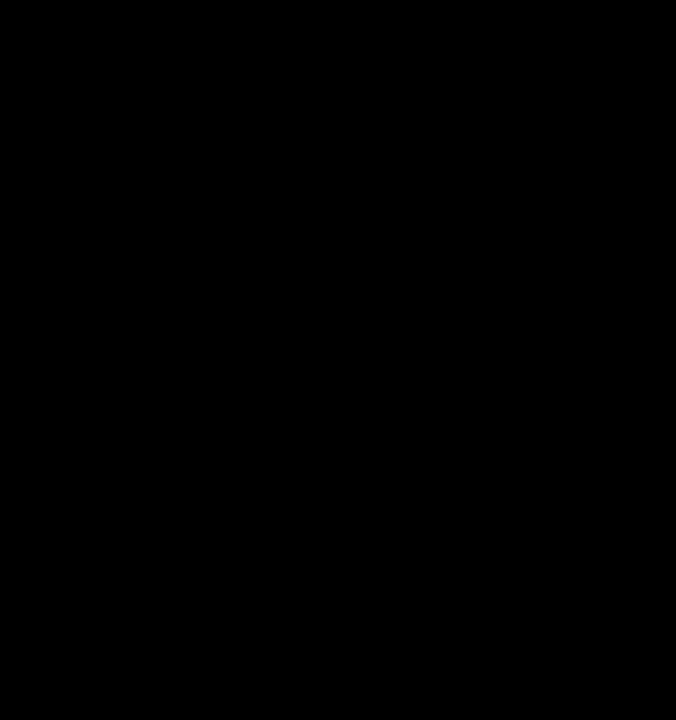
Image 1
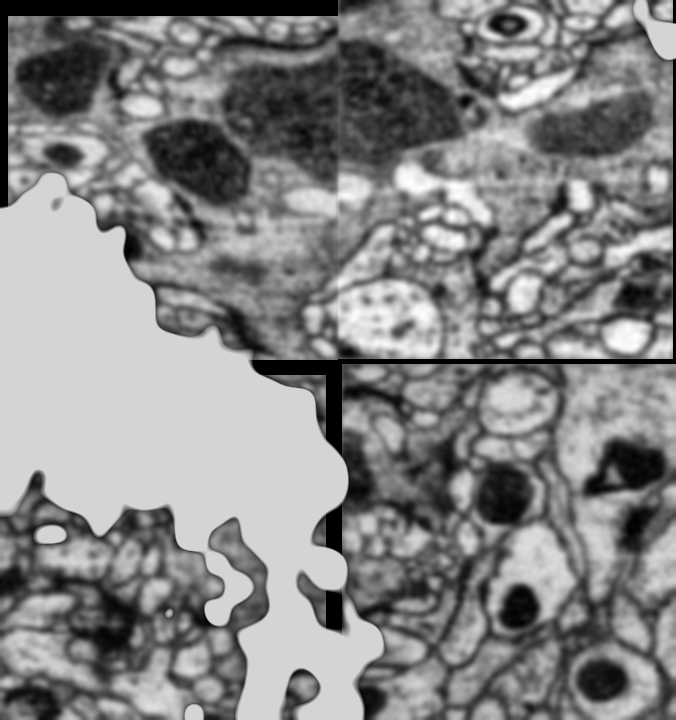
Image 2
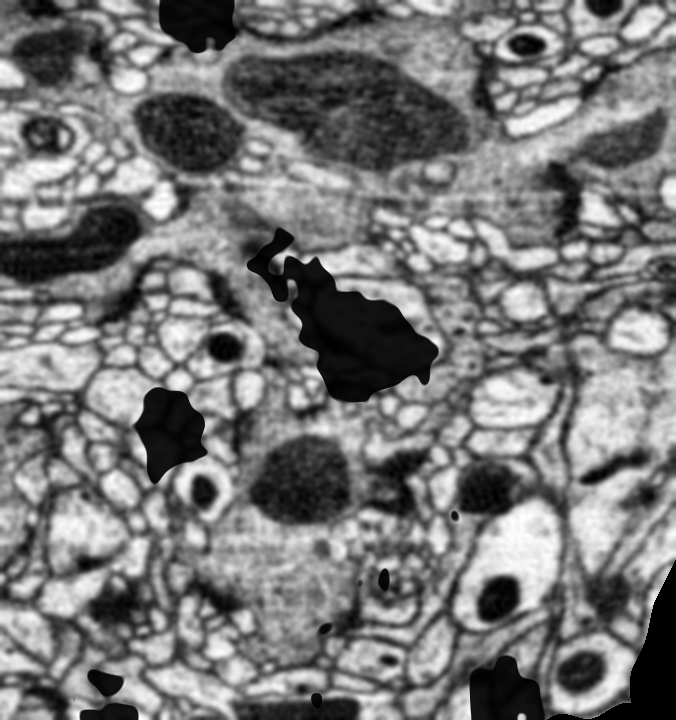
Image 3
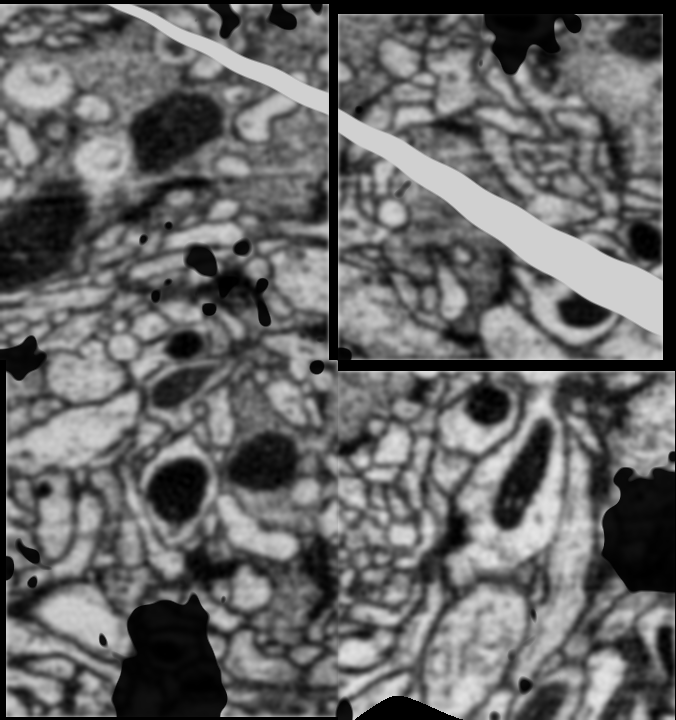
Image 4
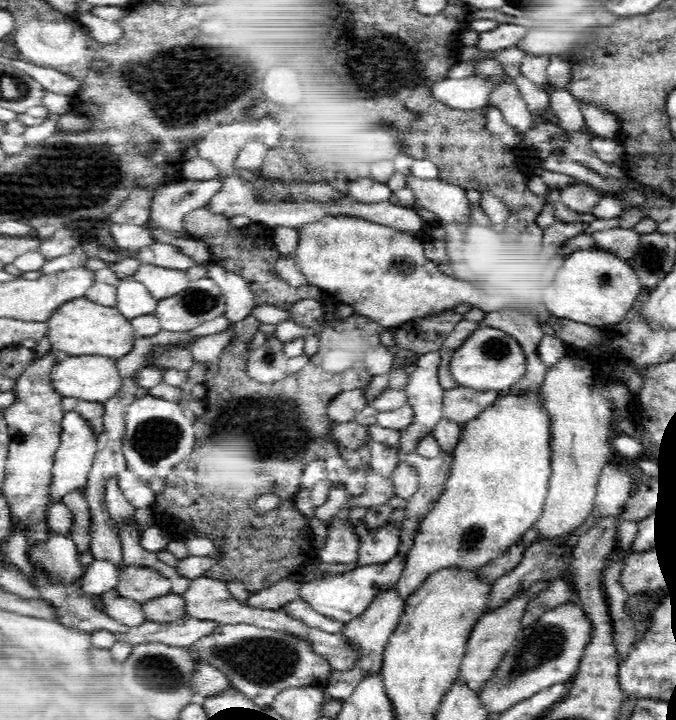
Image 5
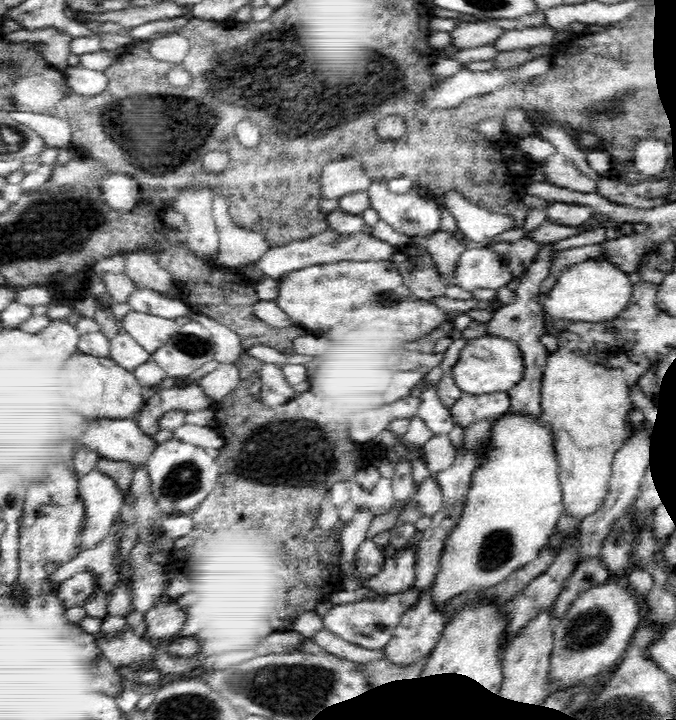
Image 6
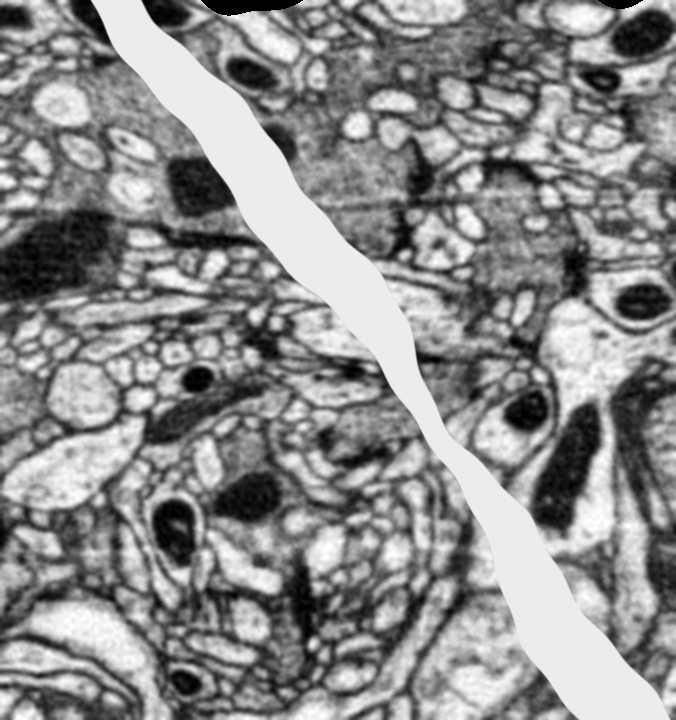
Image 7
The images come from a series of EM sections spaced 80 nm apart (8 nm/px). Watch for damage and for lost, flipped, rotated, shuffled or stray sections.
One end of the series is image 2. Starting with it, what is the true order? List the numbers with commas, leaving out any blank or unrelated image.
2, 3, 6, 5, 4, 7

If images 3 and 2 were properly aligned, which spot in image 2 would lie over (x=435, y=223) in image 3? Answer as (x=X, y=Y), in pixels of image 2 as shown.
(x=434, y=214)

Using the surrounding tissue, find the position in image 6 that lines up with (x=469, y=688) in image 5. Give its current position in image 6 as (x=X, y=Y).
(x=516, y=695)

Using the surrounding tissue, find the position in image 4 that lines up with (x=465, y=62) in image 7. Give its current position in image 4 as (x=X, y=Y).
(x=409, y=30)

